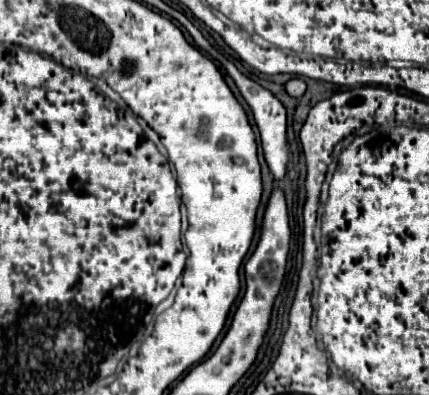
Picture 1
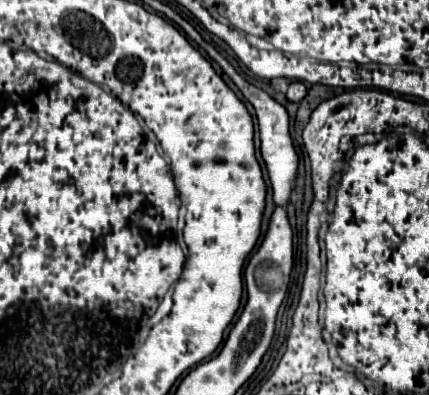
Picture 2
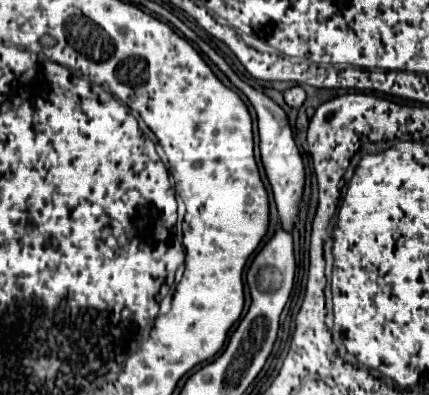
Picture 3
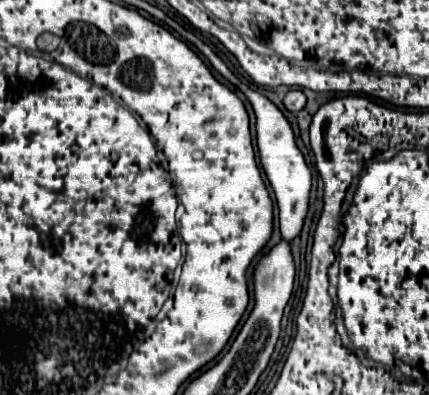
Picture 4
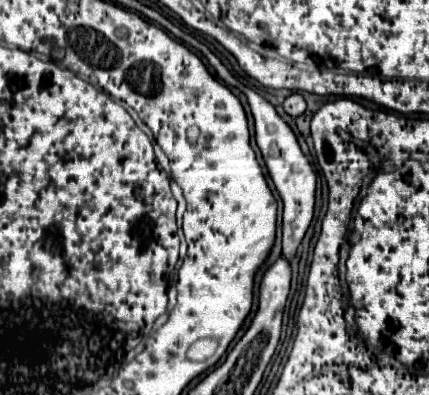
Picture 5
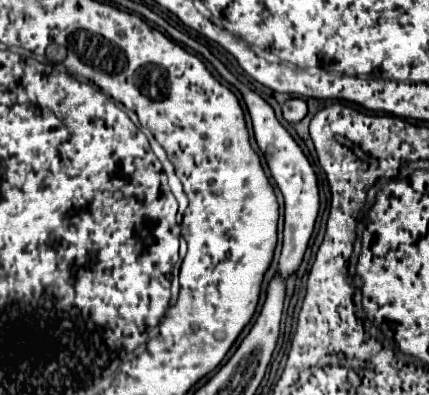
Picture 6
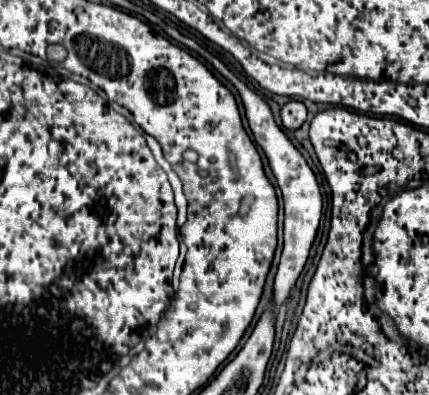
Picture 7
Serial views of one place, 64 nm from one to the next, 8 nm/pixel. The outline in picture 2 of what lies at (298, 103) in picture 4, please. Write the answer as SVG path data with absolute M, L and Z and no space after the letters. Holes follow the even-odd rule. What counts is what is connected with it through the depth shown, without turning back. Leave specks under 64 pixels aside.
M292 82L292 84L288 86L286 96L288 96L290 102L300 102L300 100L306 96L306 86L304 86L302 82Z

